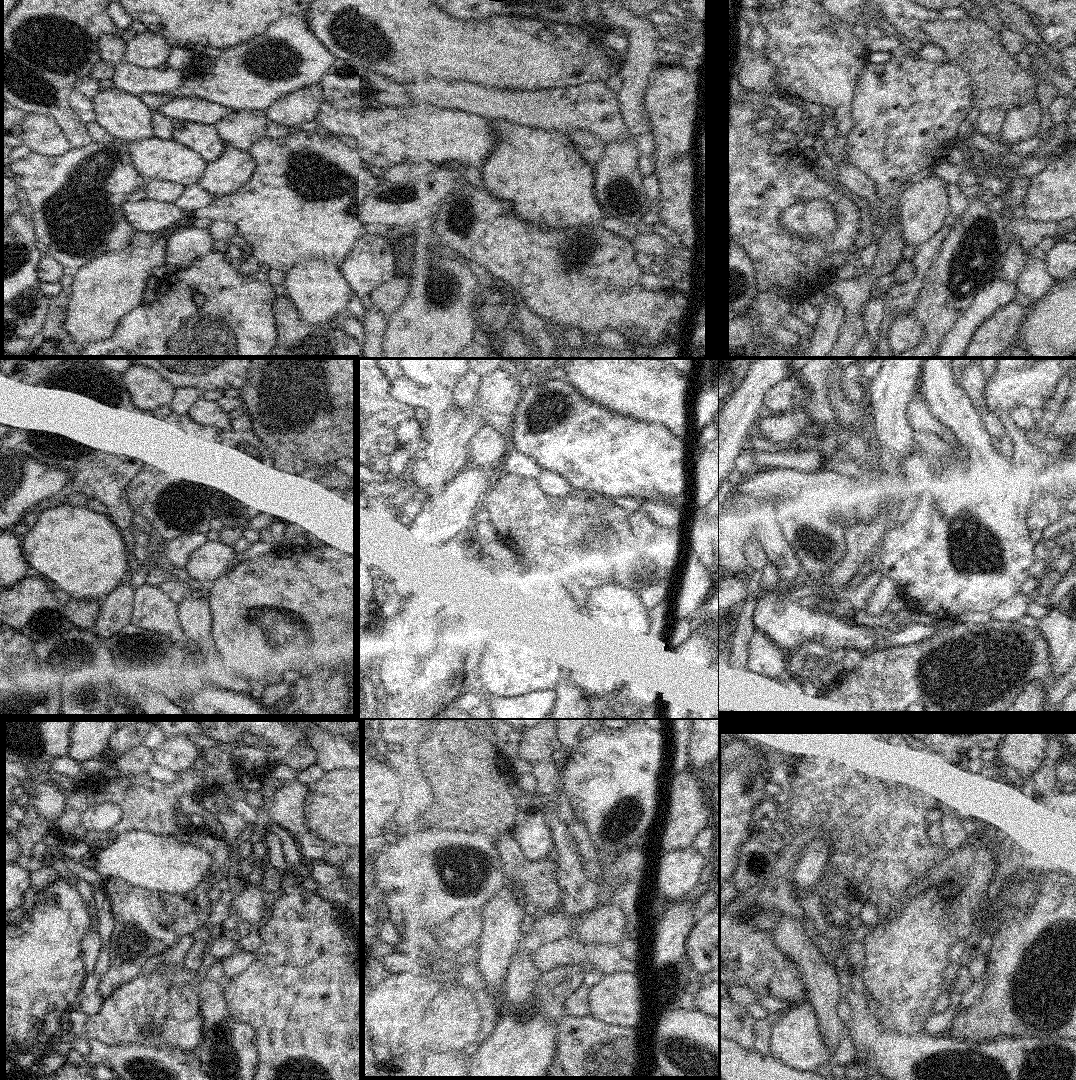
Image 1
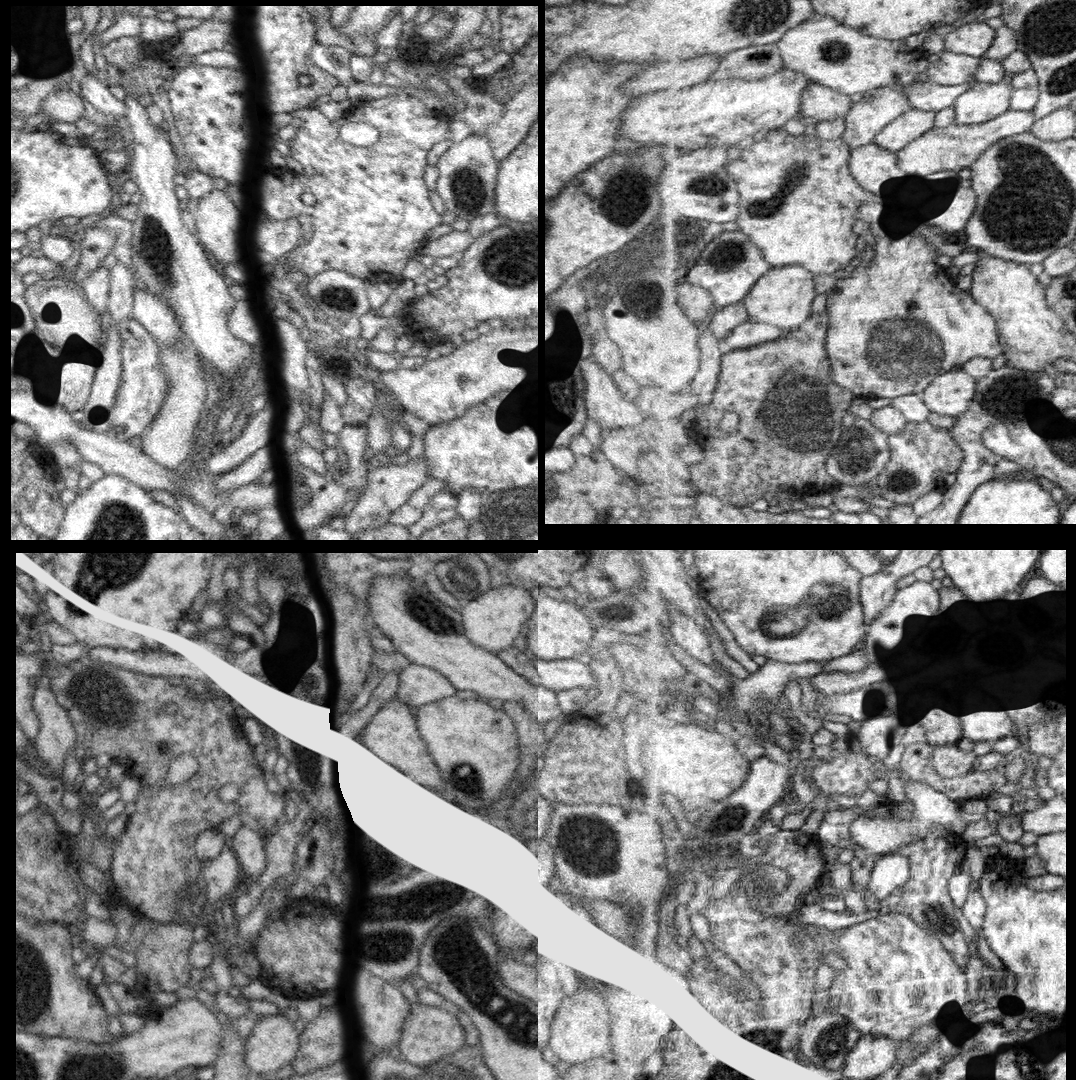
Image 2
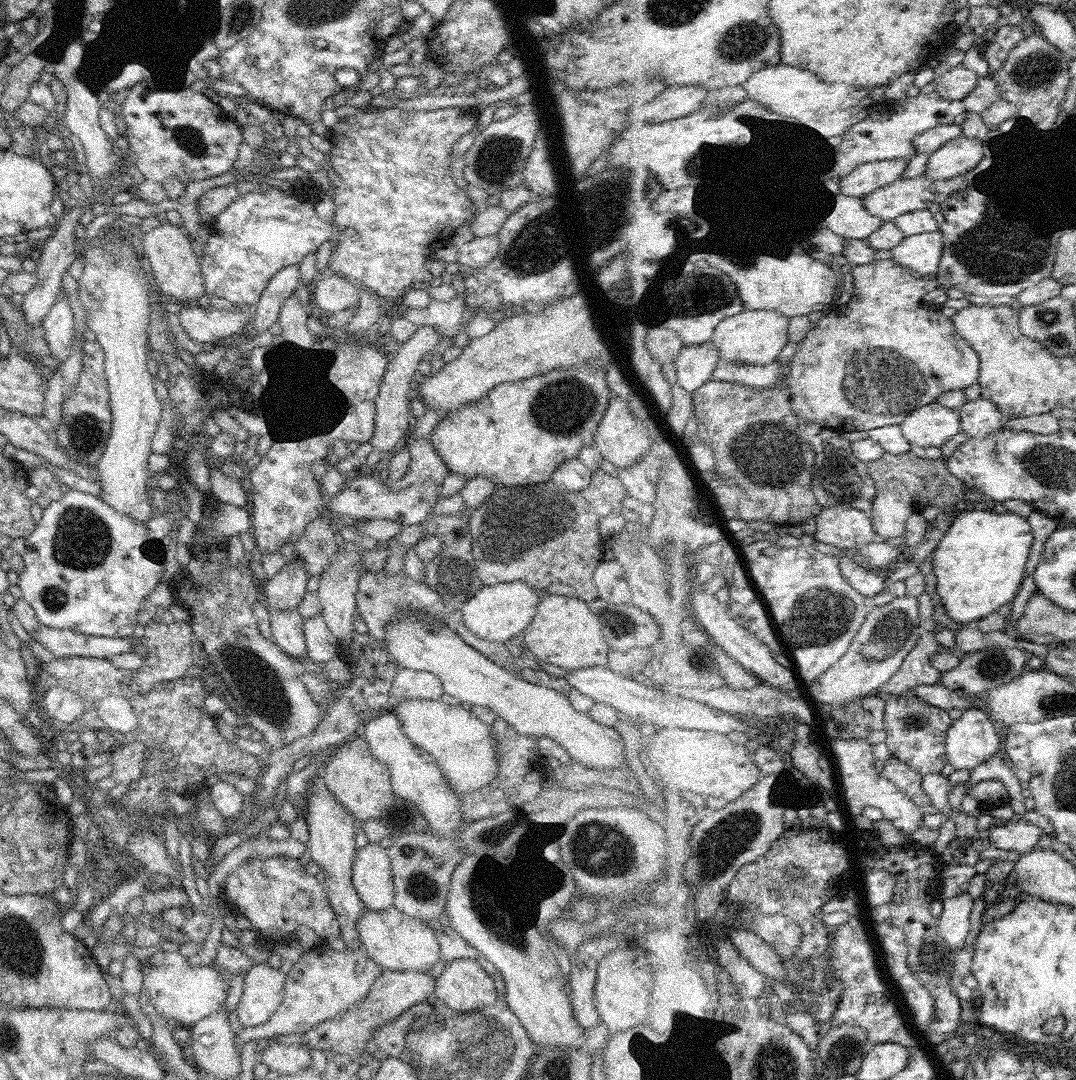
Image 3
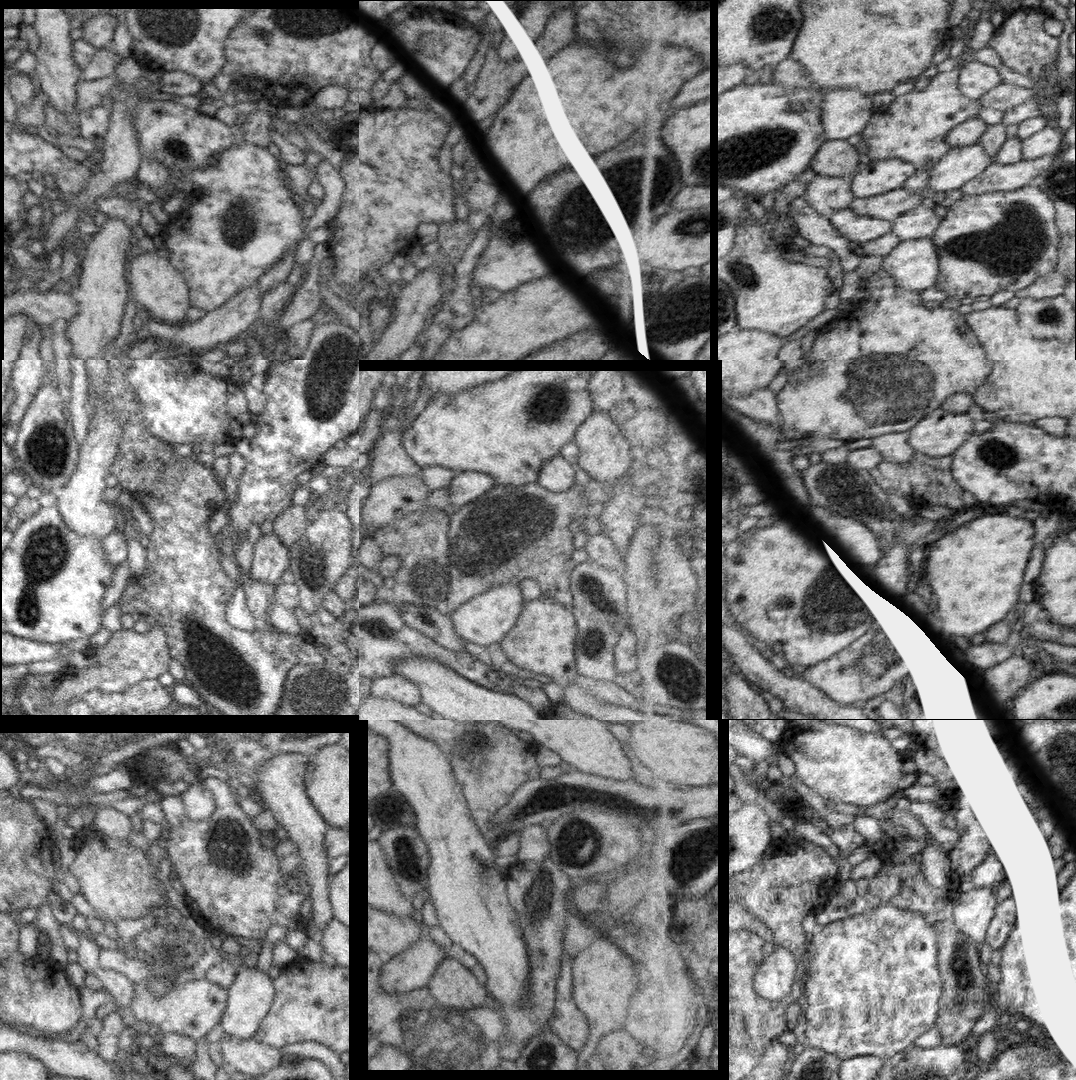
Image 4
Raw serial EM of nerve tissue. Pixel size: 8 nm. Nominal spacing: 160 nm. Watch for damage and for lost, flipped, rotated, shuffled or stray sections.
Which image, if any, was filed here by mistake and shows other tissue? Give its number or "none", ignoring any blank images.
none

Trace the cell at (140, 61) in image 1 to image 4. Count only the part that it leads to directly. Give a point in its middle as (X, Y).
(976, 80)

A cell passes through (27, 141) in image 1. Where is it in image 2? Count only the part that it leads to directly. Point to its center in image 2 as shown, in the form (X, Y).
(1062, 125)

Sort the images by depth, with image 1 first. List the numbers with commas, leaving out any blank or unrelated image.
1, 2, 3, 4

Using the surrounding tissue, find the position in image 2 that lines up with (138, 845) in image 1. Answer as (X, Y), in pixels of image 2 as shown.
(928, 811)

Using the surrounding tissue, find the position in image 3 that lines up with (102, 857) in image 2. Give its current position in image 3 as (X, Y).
(89, 828)

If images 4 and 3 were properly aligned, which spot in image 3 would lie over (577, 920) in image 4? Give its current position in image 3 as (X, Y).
(585, 923)

